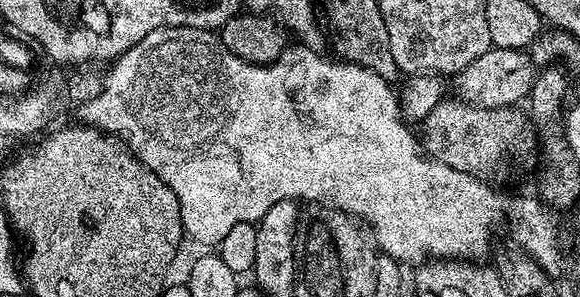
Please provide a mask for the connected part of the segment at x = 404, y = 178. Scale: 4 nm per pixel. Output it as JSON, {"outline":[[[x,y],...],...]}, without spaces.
{"outline":[[[168,26],[159,28],[139,44],[135,44],[126,54],[121,55],[112,63],[109,75],[104,75],[101,88],[94,98],[86,98],[80,104],[80,121],[86,126],[94,126],[96,130],[102,130],[104,134],[111,134],[124,142],[125,147],[132,152],[140,162],[179,200],[179,212],[181,213],[181,228],[186,235],[189,234],[197,242],[202,242],[205,248],[216,247],[224,240],[235,224],[243,222],[258,223],[261,217],[279,200],[300,200],[305,204],[320,204],[333,206],[336,210],[344,210],[350,216],[365,214],[369,226],[373,229],[372,241],[376,249],[382,255],[393,257],[400,264],[407,262],[421,262],[424,258],[437,258],[433,260],[481,260],[489,250],[493,242],[493,229],[506,222],[509,225],[509,234],[514,238],[516,245],[526,254],[540,264],[550,276],[556,275],[556,270],[561,266],[561,246],[557,243],[557,222],[553,219],[554,211],[536,197],[532,198],[508,198],[500,194],[497,188],[490,183],[481,182],[475,176],[467,172],[455,172],[447,164],[439,164],[439,160],[429,157],[421,144],[418,135],[412,134],[410,123],[401,116],[401,103],[396,89],[374,70],[368,70],[354,62],[334,60],[332,57],[324,58],[321,54],[313,51],[314,47],[309,44],[286,45],[285,50],[278,56],[272,66],[256,66],[250,62],[239,60],[224,46],[220,37],[214,31],[200,30],[199,28],[187,28],[186,26]]]}

